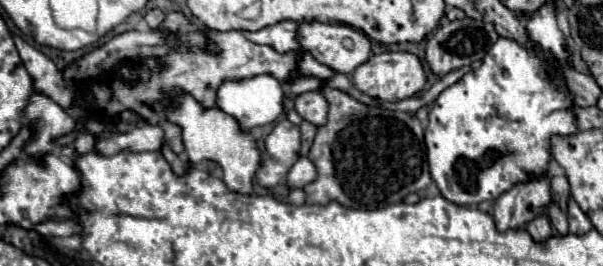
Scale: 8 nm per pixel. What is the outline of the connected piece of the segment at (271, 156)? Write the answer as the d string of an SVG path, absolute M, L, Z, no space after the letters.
M279 121L265 139L263 167L257 171L257 183L263 187L275 187L287 179L293 163L299 159L301 133L291 121Z

